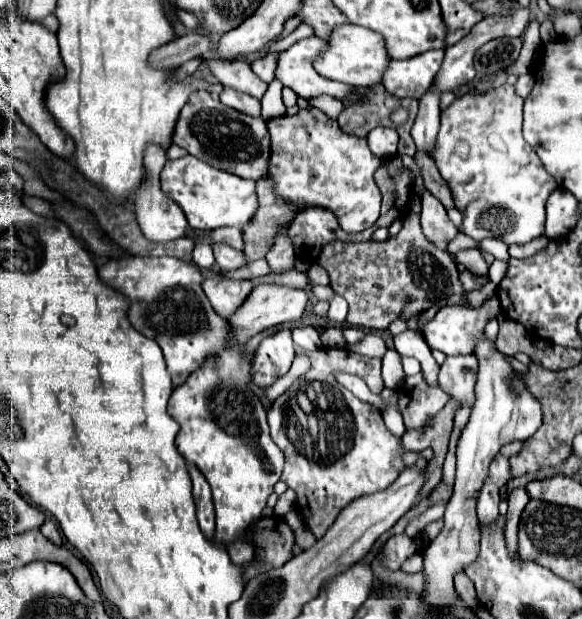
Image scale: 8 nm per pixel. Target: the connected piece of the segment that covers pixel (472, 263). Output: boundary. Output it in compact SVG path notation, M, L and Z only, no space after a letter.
M477 248L457 252L457 254L455 254L455 260L457 260L459 264L463 264L467 270L475 272L475 274L483 274L483 276L485 276L487 270L489 270L489 262L483 258L483 254L481 254Z

